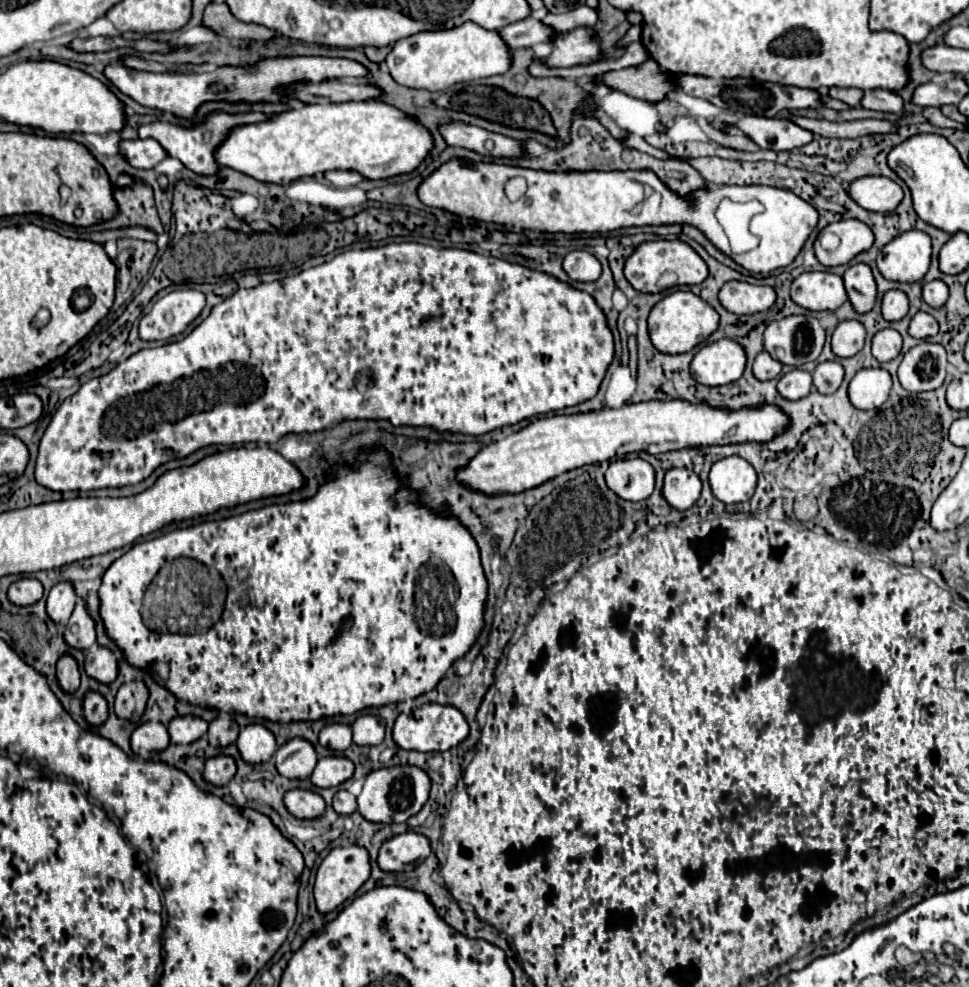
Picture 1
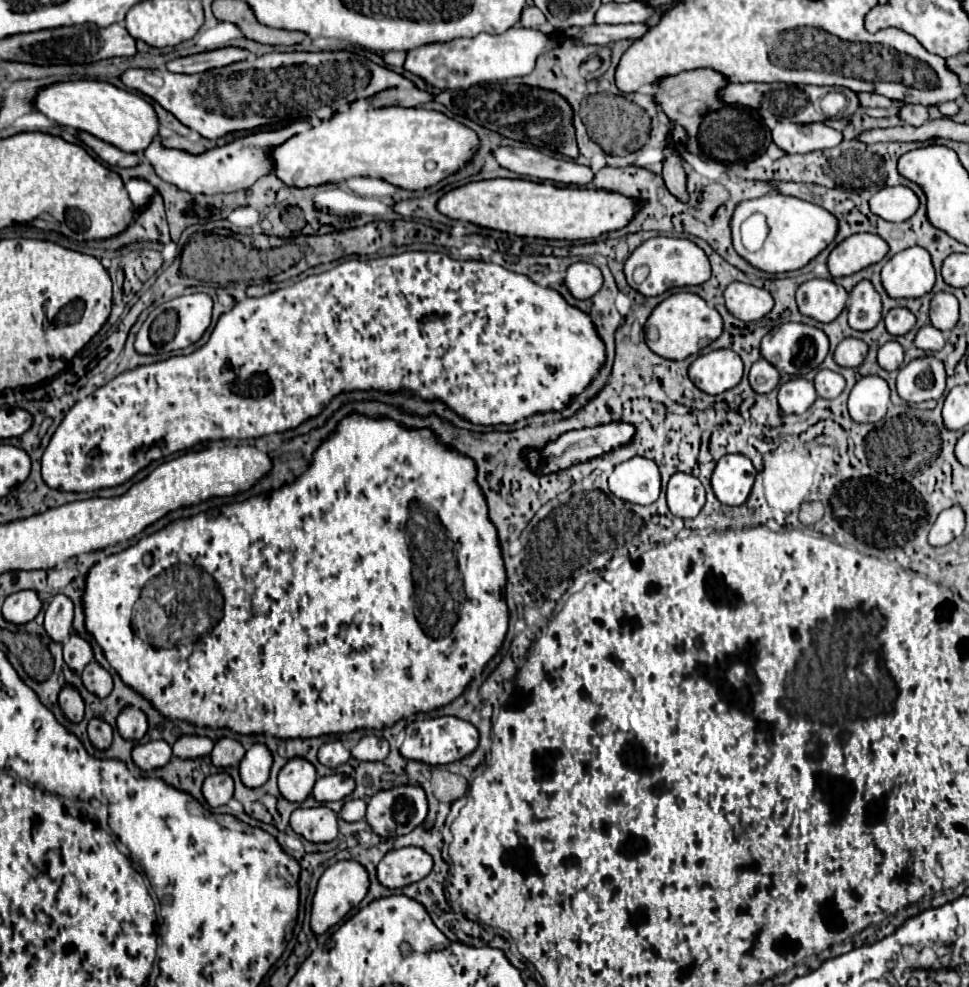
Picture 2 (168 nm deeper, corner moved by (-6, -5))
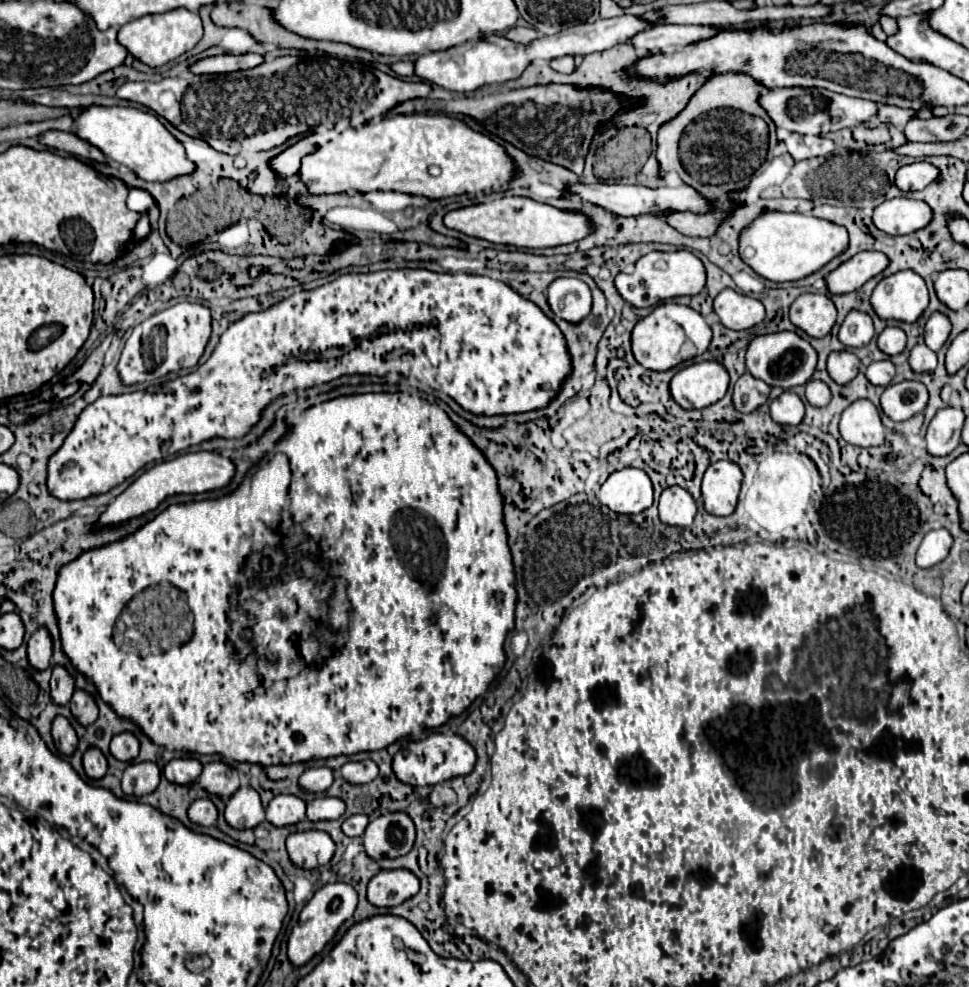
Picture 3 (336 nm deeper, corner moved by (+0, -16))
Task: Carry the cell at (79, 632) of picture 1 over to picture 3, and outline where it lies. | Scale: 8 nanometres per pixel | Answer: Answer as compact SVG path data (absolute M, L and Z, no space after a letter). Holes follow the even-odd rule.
M60 664L54 666L52 680L50 680L50 694L56 704L68 704L74 692L74 676Z

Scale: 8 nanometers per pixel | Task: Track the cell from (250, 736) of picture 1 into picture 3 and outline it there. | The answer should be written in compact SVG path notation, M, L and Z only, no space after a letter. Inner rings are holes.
M240 786L236 794L232 794L226 802L226 820L234 828L254 828L264 820L264 808L260 802L260 794L252 786Z

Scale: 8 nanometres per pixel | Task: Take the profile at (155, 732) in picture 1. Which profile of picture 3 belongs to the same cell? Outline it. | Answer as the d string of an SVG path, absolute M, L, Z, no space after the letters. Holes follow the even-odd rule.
M134 762L124 770L122 790L130 796L144 796L156 790L160 782L160 768L154 762Z

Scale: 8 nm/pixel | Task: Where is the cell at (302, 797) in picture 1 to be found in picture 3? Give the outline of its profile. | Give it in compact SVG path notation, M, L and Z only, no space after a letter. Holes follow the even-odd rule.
M322 830L292 832L286 838L286 848L292 862L300 868L316 868L326 864L334 854L334 840Z

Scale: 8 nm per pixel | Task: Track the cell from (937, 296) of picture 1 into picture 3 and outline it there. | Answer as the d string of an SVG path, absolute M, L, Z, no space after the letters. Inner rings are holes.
M934 312L928 318L926 328L924 328L924 342L928 344L928 348L932 348L934 352L938 352L946 344L948 336L950 336L950 328L952 326L950 326L948 316L942 314L942 312Z

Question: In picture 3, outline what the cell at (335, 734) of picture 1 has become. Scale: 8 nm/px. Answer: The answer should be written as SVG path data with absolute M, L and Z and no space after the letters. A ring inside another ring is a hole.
M312 766L300 776L300 786L310 792L324 792L330 788L334 772L328 766Z

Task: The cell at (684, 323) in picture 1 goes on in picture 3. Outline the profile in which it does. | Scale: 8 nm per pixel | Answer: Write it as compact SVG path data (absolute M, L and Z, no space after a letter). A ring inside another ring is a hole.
M660 304L646 318L642 318L632 330L632 352L634 358L648 370L664 372L670 370L684 360L700 356L708 350L712 340L712 330L704 322L702 314L692 310L690 306L680 304ZM684 346L692 346L692 352Z

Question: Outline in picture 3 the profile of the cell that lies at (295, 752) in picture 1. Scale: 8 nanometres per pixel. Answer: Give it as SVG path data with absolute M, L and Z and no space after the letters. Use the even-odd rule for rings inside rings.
M294 794L274 796L266 808L266 820L274 826L290 826L306 818L306 802Z

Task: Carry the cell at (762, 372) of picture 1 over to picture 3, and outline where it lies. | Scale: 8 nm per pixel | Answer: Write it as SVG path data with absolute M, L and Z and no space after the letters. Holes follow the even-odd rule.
M750 372L742 374L734 386L734 406L740 412L754 412L758 406L762 406L768 400L770 386L758 378L754 378Z

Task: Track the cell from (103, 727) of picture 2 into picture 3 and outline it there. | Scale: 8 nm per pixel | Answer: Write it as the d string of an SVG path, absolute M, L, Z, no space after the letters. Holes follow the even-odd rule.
M88 748L82 756L82 762L84 762L84 770L90 778L102 778L108 770L106 758L104 758L102 750L98 750L98 748Z

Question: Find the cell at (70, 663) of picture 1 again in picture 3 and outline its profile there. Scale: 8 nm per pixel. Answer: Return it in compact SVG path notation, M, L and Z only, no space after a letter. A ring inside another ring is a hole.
M64 716L54 718L54 722L52 722L52 738L56 742L56 748L62 754L70 756L76 750L78 736L76 736L76 732L74 732L74 728L72 728L68 718L64 718Z

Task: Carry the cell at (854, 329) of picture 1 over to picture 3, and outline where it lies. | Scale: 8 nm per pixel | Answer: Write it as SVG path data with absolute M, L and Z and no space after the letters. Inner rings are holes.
M832 352L828 356L828 374L836 384L848 384L856 378L860 370L860 360L854 352Z

